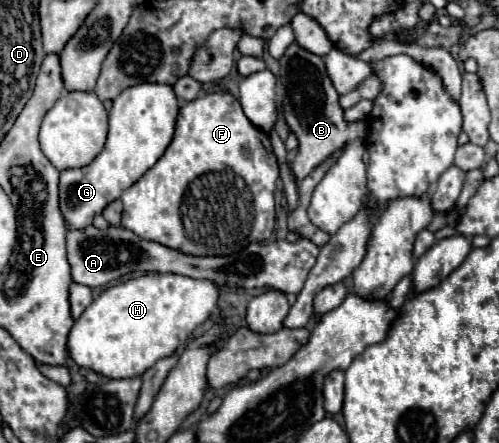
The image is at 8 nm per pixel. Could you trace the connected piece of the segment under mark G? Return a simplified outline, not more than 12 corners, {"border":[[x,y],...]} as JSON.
{"border":[[169,85],[125,89],[103,151],[59,179],[69,229],[121,197],[173,139]]}

